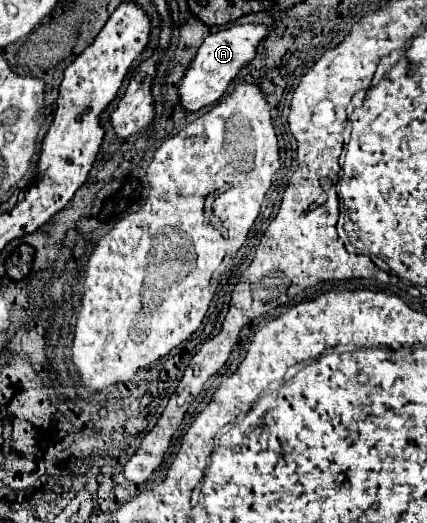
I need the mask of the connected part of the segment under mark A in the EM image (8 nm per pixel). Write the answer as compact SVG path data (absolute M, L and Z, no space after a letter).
M234 24L226 30L218 30L216 34L210 34L202 46L198 48L192 64L184 72L180 84L178 84L178 94L180 94L180 106L184 112L198 112L204 106L210 106L222 98L226 92L228 84L234 80L234 76L240 72L240 68L250 62L256 56L258 44L266 38L270 32L268 26L262 24Z

